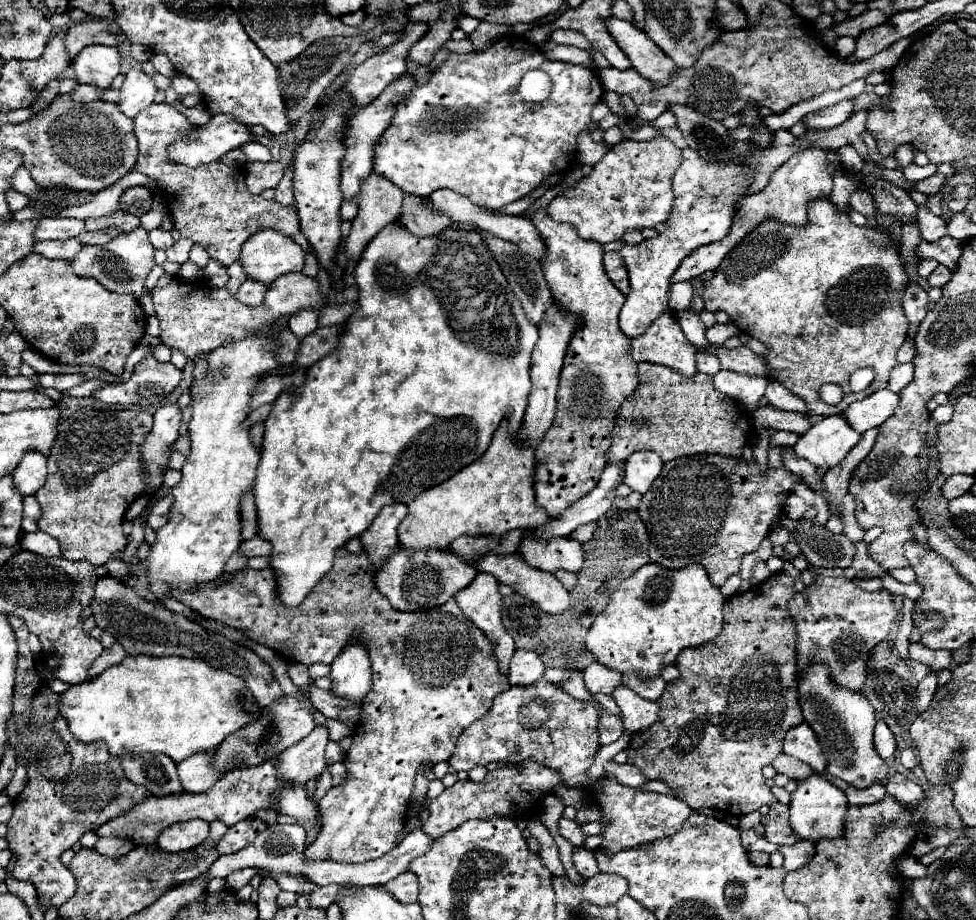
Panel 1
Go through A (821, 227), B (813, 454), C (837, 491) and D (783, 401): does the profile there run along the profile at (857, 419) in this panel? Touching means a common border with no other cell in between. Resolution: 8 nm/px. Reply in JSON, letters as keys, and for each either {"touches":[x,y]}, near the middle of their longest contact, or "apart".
{"A":{"touches":[873,392]},"B":{"touches":[849,424]},"C":{"touches":[870,428]},"D":"apart"}

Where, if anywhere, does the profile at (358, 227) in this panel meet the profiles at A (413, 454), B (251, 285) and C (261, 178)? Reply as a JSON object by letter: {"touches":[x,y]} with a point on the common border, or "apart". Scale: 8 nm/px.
{"A":{"touches":[374,237]},"B":"apart","C":"apart"}

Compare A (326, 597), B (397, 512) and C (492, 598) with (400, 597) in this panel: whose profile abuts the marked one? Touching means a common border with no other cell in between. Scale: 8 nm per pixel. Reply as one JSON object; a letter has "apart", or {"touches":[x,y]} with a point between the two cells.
{"A":{"touches":[403,610]},"B":{"touches":[385,556]},"C":{"touches":[466,586]}}

